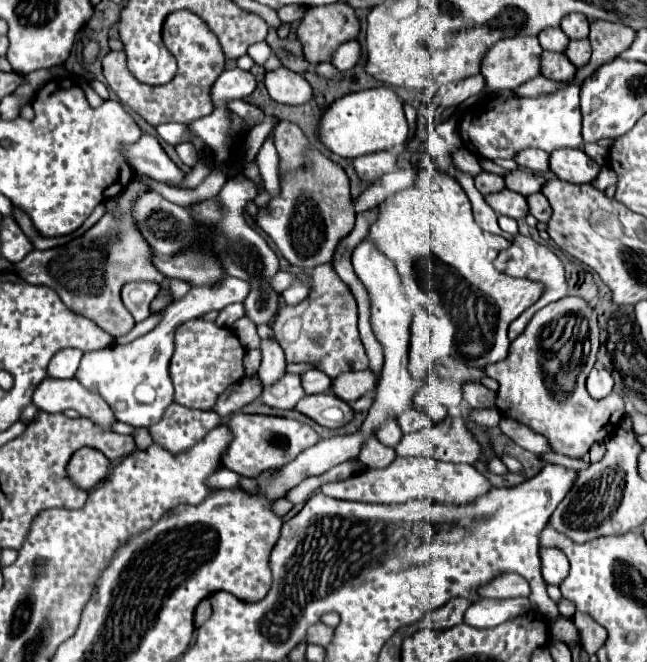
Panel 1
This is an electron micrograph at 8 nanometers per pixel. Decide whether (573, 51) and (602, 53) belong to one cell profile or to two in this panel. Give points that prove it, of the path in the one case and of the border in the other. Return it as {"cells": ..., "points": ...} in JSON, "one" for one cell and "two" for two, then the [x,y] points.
{"cells":"two","points":[[578,69],[581,69],[583,66],[586,66],[589,63],[589,60],[591,59],[592,48],[591,43],[588,39]]}

